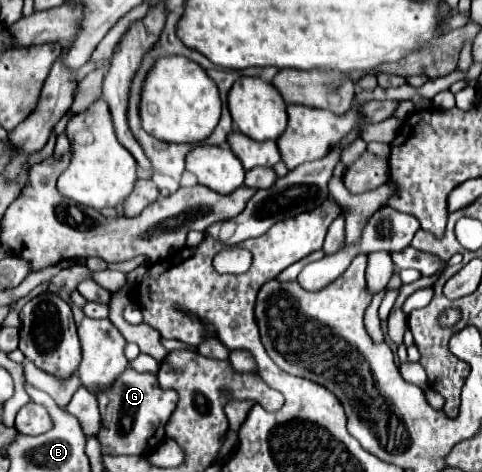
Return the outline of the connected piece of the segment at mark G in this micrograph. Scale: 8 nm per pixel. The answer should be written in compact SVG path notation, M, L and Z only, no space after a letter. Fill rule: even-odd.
M131 367L117 379L107 393L99 395L99 411L103 431L99 443L103 455L147 455L165 439L165 423L175 411L177 395L171 389L161 389L157 375L137 373ZM127 435L127 441L125 441Z

